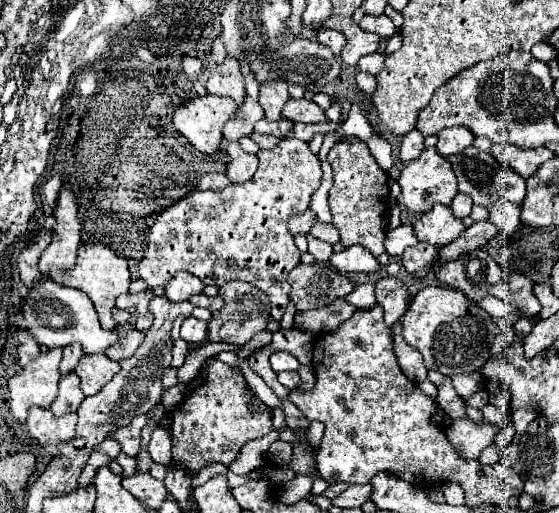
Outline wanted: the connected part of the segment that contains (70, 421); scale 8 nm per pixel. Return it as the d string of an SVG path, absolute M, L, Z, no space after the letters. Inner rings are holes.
M42 407L30 409L30 415L26 419L30 435L38 439L38 443L52 457L60 457L58 445L64 441L70 441L76 435L76 423L78 423L76 413L70 413L66 417L54 417L48 409L42 409Z

